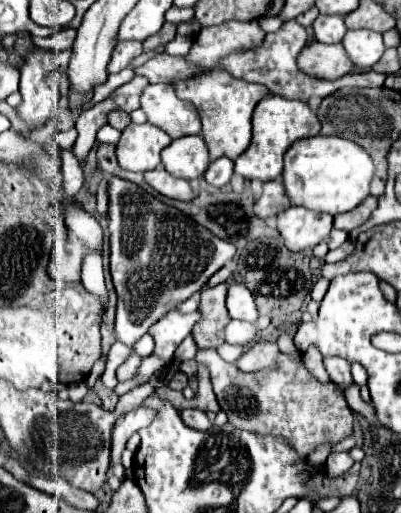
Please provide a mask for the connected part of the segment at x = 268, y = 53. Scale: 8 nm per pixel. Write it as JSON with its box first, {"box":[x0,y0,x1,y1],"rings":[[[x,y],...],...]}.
{"box":[223,20,385,102],"rings":[[[289,20],[277,32],[267,34],[263,46],[259,46],[255,50],[237,52],[237,54],[227,56],[223,60],[223,68],[227,68],[227,72],[233,74],[235,78],[241,78],[245,82],[263,84],[273,94],[279,94],[279,96],[289,98],[289,100],[303,100],[303,102],[307,102],[311,96],[325,98],[325,96],[333,94],[335,90],[349,88],[349,86],[359,86],[359,88],[377,88],[377,86],[383,86],[385,76],[379,74],[379,72],[373,72],[373,70],[361,72],[361,74],[347,74],[341,80],[317,80],[317,78],[311,78],[311,76],[303,74],[297,68],[297,54],[301,52],[301,48],[305,46],[305,42],[307,42],[305,28],[299,26],[295,20]]]}

